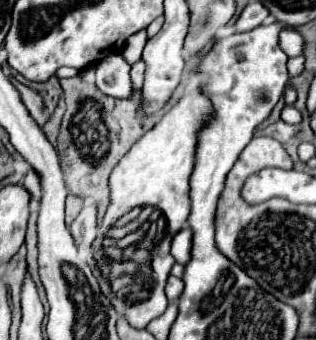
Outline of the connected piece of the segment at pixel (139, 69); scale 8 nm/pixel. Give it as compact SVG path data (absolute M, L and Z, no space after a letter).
M140 59L138 63L134 63L134 65L132 65L130 75L132 75L134 89L140 89L140 87L142 87L142 83L144 83L144 71L146 71L146 63L142 63L142 59Z

